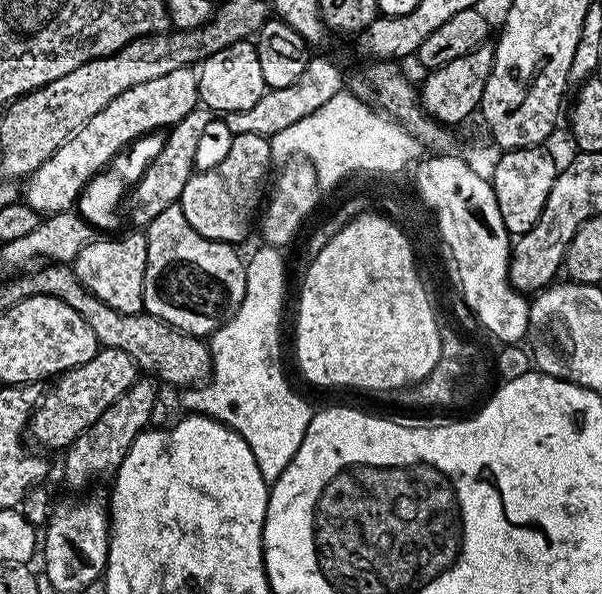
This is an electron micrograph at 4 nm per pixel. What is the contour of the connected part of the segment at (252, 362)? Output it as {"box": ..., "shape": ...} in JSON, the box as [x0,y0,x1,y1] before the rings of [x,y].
{"box":[181,246,312,482],"shape":[[[261,246],[245,261],[246,289],[244,302],[240,302],[240,310],[232,319],[225,320],[209,337],[212,372],[208,382],[193,390],[181,393],[182,404],[186,410],[194,410],[199,404],[201,415],[210,416],[227,424],[252,450],[256,462],[260,466],[260,474],[267,482],[272,482],[284,474],[288,462],[296,458],[296,450],[300,450],[300,442],[304,442],[304,434],[310,425],[312,407],[302,396],[297,396],[290,389],[286,376],[282,373],[282,307],[286,304],[286,260],[283,253],[273,246]]]}

